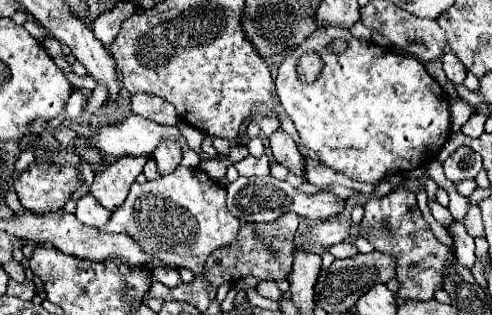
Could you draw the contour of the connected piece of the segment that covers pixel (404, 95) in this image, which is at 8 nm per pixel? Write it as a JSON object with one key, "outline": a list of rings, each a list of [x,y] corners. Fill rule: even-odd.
{"outline":[[[327,27],[319,33],[313,33],[301,47],[285,57],[277,71],[275,85],[285,113],[295,123],[301,145],[315,151],[321,163],[331,167],[333,171],[345,173],[353,181],[371,183],[373,187],[377,187],[387,175],[395,175],[401,171],[407,173],[429,161],[435,161],[441,145],[445,145],[447,141],[447,133],[451,133],[447,93],[435,79],[431,79],[421,61],[417,61],[415,57],[399,55],[393,49],[379,47],[371,41],[355,39],[349,29]],[[335,37],[349,43],[345,53],[331,53],[327,49],[329,41]],[[307,51],[319,53],[323,59],[323,71],[313,83],[303,81],[297,73],[297,61]]]}

